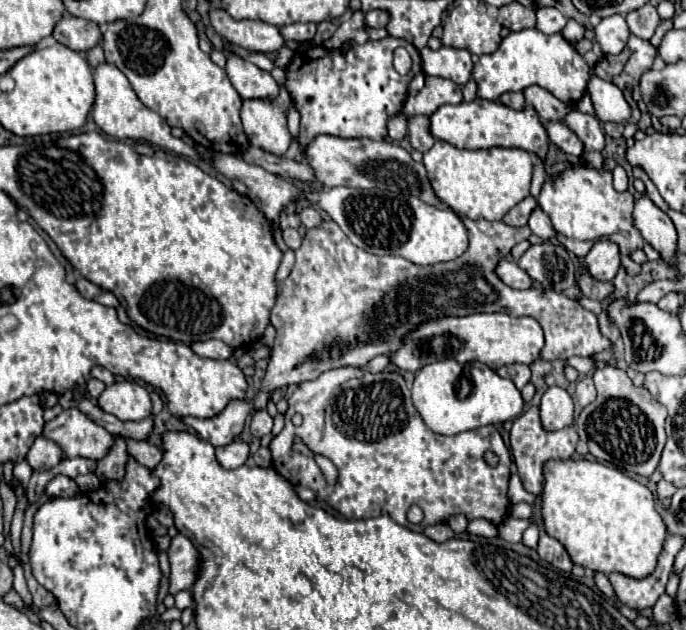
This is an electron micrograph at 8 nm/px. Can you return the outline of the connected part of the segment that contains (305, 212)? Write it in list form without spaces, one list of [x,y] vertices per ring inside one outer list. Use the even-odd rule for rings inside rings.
[[[313,206],[303,208],[303,210],[299,212],[299,216],[301,216],[301,222],[303,222],[307,228],[313,228],[313,226],[321,224],[321,216],[319,216],[319,212],[317,212]]]

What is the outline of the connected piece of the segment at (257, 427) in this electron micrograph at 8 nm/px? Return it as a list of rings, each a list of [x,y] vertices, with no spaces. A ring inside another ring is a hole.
[[[257,410],[253,414],[253,418],[251,418],[251,432],[253,432],[253,436],[261,438],[261,436],[269,434],[271,428],[273,428],[273,418],[269,416],[269,412],[267,410]]]

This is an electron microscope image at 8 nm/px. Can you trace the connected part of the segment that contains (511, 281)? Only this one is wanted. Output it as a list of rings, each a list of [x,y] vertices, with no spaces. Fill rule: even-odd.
[[[501,260],[501,264],[497,266],[497,276],[511,288],[515,290],[527,290],[533,286],[533,280],[531,276],[521,270],[515,262],[507,262],[507,260]]]

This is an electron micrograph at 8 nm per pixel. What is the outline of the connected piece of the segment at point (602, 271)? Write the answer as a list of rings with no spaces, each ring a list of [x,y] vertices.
[[[597,240],[585,256],[585,266],[587,266],[587,272],[595,280],[603,280],[603,282],[613,280],[617,270],[621,268],[617,244],[609,242],[609,240]]]

